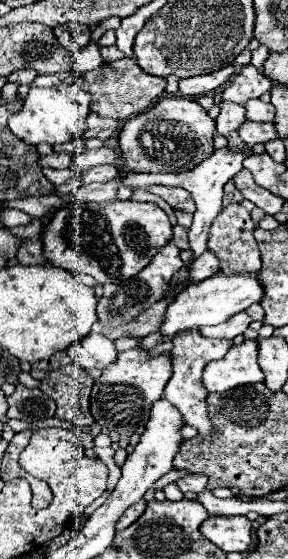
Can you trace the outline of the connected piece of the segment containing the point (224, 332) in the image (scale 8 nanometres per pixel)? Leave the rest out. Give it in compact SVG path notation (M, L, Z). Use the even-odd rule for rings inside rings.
M241 312L237 316L231 316L229 320L215 324L215 326L205 326L201 328L201 334L207 338L229 338L233 340L235 336L243 334L251 324L251 316L247 312Z

